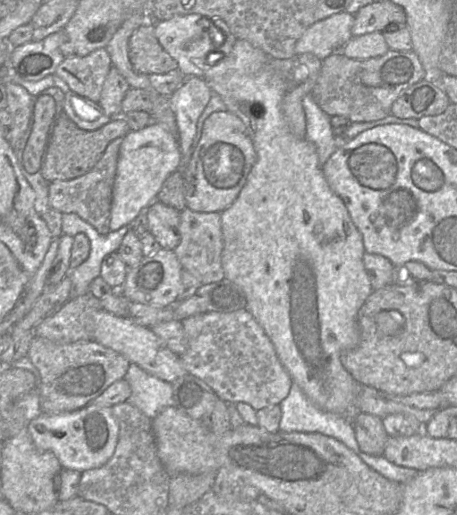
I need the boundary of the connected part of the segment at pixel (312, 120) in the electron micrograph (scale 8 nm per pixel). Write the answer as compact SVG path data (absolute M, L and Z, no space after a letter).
M311 93L304 97L303 109L306 117L306 139L315 145L320 165L324 166L337 149L331 117L316 104Z

